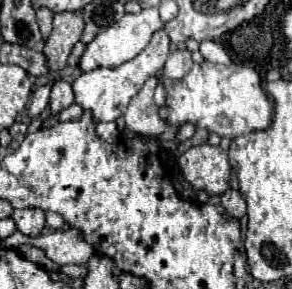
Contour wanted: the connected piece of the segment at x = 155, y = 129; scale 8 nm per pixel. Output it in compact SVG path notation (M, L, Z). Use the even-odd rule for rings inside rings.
M150 77L136 93L136 97L132 97L128 111L124 113L126 129L148 137L158 137L168 129L168 123L160 119L160 115L156 113L156 103L154 103L156 85L158 85L158 79Z

